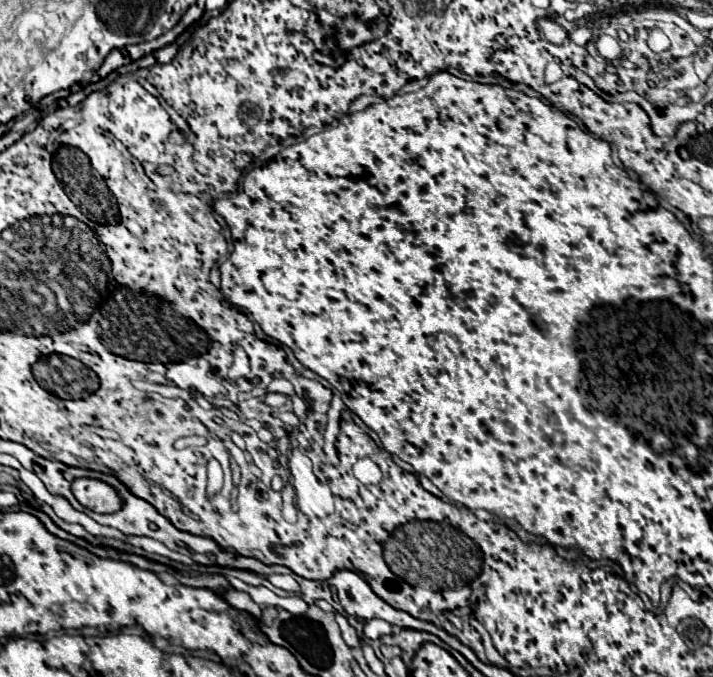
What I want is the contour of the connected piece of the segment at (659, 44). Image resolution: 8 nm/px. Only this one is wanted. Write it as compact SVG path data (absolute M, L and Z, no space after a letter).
M655 29L649 34L647 44L652 51L661 53L663 51L663 41L665 44L667 38L661 30Z

